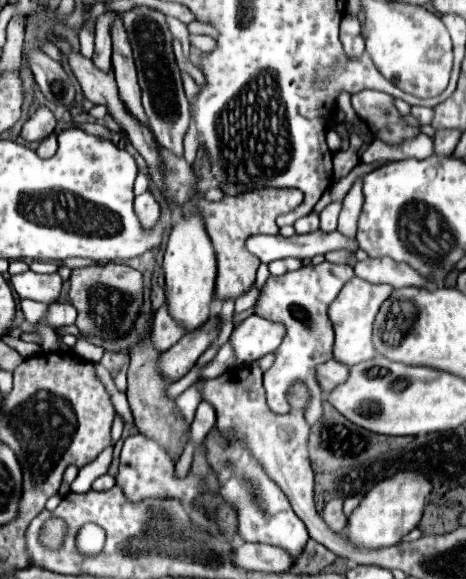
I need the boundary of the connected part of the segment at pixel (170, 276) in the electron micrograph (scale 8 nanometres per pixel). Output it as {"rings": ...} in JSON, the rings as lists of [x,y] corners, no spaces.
{"rings":[[[200,216],[180,218],[174,224],[172,234],[168,238],[166,252],[164,252],[162,270],[166,274],[166,306],[168,306],[170,316],[182,328],[186,328],[186,332],[192,332],[204,326],[212,316],[210,304],[214,300],[216,256],[214,256],[212,242],[204,230]]]}

